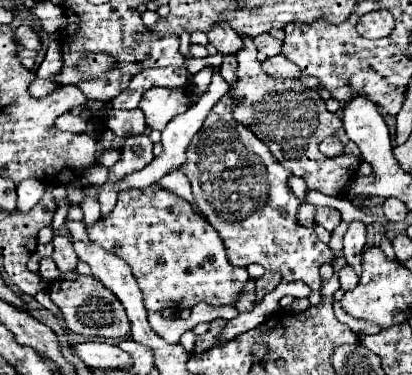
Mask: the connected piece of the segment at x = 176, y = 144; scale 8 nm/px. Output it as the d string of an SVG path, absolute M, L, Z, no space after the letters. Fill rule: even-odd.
M215 71L213 73L213 81L211 81L211 85L209 85L209 91L195 103L195 105L191 105L185 113L181 113L181 115L177 115L177 117L173 117L169 123L167 123L167 127L163 129L163 137L161 137L161 141L163 141L163 153L161 155L157 155L145 169L141 169L141 171L137 171L137 173L131 173L131 175L127 175L125 179L121 179L119 183L117 183L117 187L119 189L129 189L129 187L137 187L137 185L141 185L141 187L145 187L145 185L153 185L153 183L157 183L161 177L165 177L167 173L171 173L171 171L177 171L185 161L187 161L187 149L189 149L189 145L191 145L191 139L197 135L197 131L201 129L201 125L203 125L203 121L205 121L205 117L209 115L209 111L211 111L211 107L219 101L219 97L223 97L225 93L229 91L229 85L227 85L227 81L219 75L219 71Z

